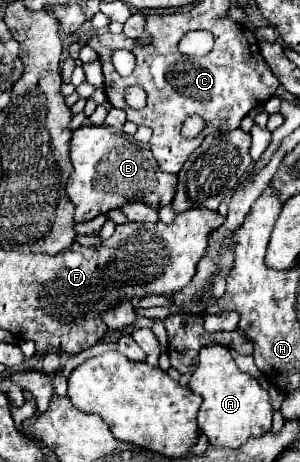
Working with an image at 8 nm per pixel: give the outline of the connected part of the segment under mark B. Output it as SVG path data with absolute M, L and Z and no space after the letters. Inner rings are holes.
M104 125L76 129L70 143L70 159L74 173L70 175L68 197L76 205L76 221L90 221L130 201L148 201L148 205L164 207L174 199L178 177L162 171L148 147L136 145L122 133L110 133Z

